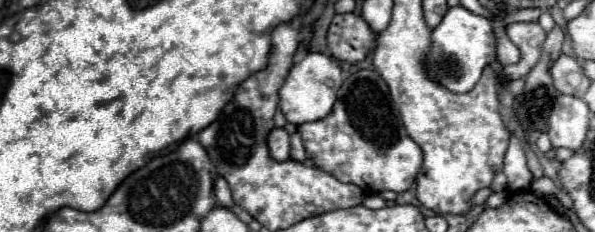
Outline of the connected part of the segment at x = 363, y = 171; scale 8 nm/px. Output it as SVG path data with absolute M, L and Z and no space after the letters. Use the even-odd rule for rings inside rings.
M367 69L351 73L337 91L333 107L329 117L299 125L307 157L311 157L317 167L324 162L328 173L344 183L359 185L365 193L407 191L421 169L423 151L407 135L383 77Z

